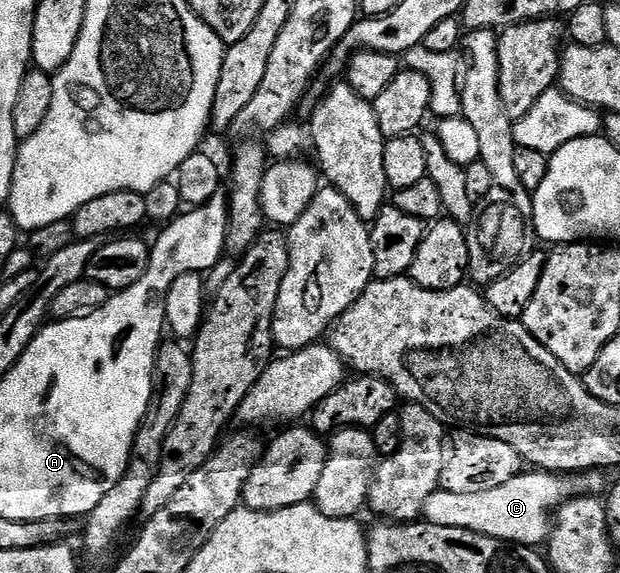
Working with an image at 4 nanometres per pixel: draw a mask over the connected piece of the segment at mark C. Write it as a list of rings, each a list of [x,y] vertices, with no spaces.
[[[530,469],[497,489],[488,489],[488,493],[448,493],[439,489],[424,501],[422,515],[432,525],[468,529],[505,543],[537,548],[538,543],[545,544],[550,538],[552,513],[575,494],[574,485],[568,479],[571,478],[562,473]]]

